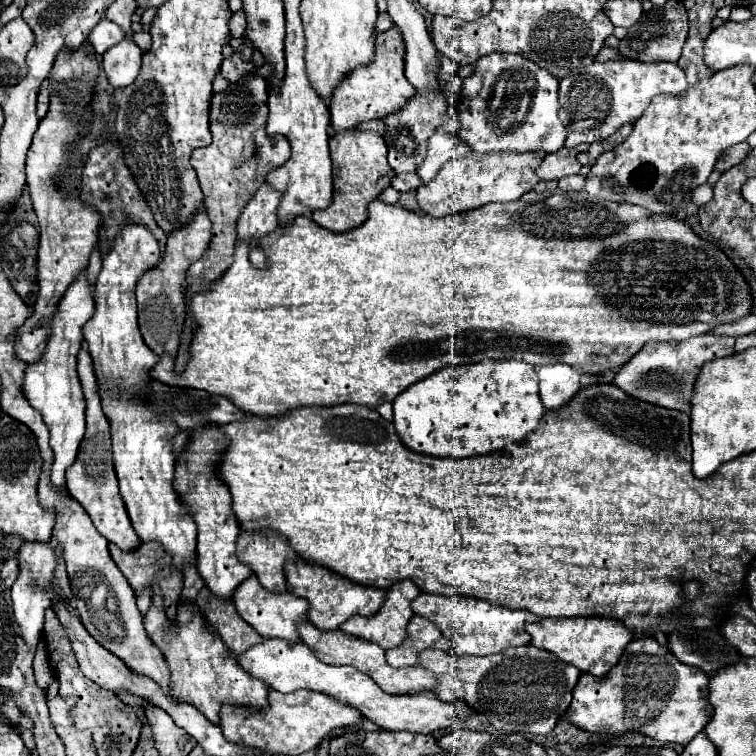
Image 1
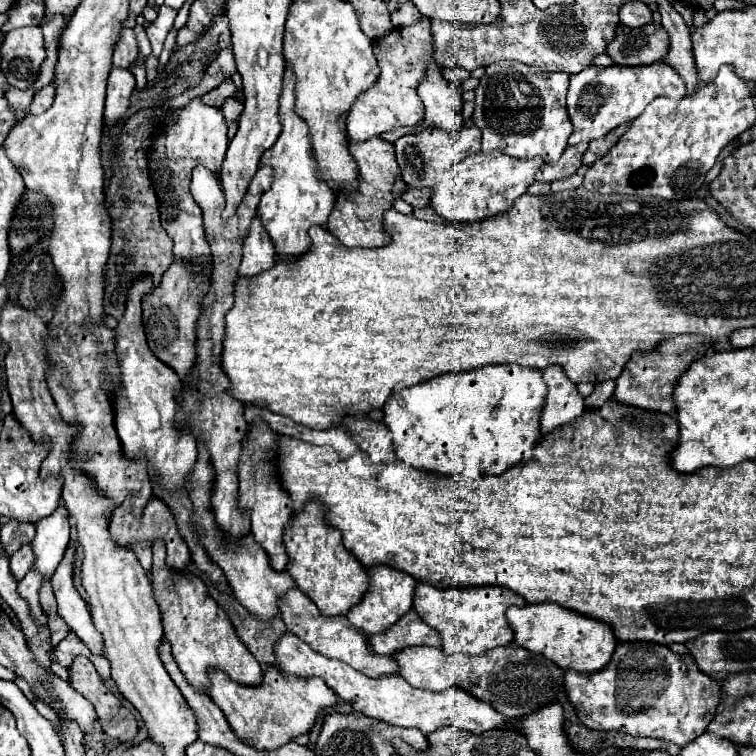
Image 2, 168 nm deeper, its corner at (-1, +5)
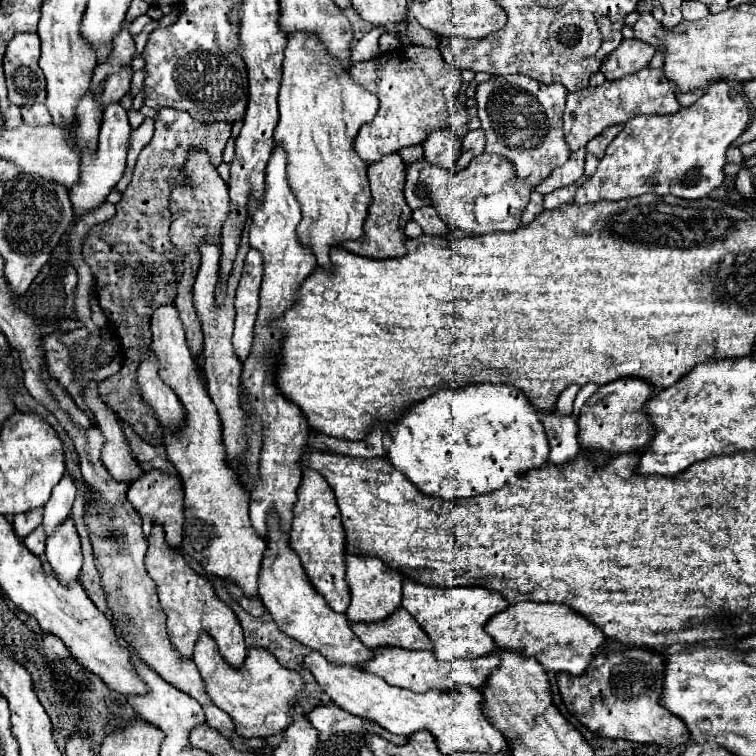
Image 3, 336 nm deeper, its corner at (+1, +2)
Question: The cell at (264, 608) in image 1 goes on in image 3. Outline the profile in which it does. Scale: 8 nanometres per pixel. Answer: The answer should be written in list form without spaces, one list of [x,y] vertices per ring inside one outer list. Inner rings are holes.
[[[163,305],[153,313],[151,333],[151,349],[159,363],[159,377],[177,393],[185,407],[183,429],[179,433],[165,431],[163,435],[167,457],[177,467],[185,487],[185,525],[181,549],[187,557],[201,563],[207,573],[227,577],[235,581],[245,595],[255,597],[261,559],[265,553],[265,539],[261,539],[261,535],[257,537],[255,529],[251,527],[249,493],[243,491],[233,469],[229,469],[221,441],[221,419],[217,417],[211,397],[207,395],[197,361],[187,347],[185,329],[179,321],[175,305]]]

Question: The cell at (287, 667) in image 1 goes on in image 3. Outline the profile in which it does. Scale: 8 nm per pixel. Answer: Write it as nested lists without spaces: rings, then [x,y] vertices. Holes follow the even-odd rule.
[[[311,651],[305,657],[305,667],[313,673],[319,687],[333,699],[335,705],[341,709],[371,719],[385,727],[389,733],[411,737],[415,731],[429,731],[437,747],[445,755],[453,755],[457,751],[471,751],[471,753],[509,753],[509,745],[505,735],[499,729],[489,725],[487,717],[481,711],[481,693],[471,685],[457,685],[451,691],[427,691],[427,693],[413,693],[407,689],[395,689],[381,681],[381,677],[365,673],[353,665],[337,665],[327,661],[321,653]]]

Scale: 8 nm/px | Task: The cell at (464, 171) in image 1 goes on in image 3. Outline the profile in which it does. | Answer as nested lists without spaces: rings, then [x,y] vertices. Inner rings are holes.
[[[483,153],[475,157],[467,169],[451,173],[433,167],[423,159],[407,165],[405,199],[409,207],[415,211],[425,205],[433,205],[447,225],[473,235],[515,231],[529,203],[529,193],[529,185],[525,185],[525,181],[517,181],[513,163],[501,155]]]

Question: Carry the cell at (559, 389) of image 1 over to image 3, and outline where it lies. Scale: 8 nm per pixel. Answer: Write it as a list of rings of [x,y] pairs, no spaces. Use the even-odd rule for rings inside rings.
[[[555,411],[549,413],[549,417],[541,417],[541,423],[545,427],[549,445],[551,445],[551,455],[549,455],[549,463],[561,467],[569,461],[573,461],[581,449],[579,441],[577,441],[577,423],[575,419],[569,417],[561,417]]]

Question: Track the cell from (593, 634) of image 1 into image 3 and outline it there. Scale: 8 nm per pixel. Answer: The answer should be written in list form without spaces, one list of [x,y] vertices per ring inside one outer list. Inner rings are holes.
[[[523,601],[509,605],[505,611],[493,615],[485,631],[495,639],[501,649],[517,649],[525,657],[535,657],[545,669],[565,671],[573,675],[585,673],[589,661],[595,657],[595,651],[605,643],[601,629],[589,625],[581,613],[575,613],[567,605],[553,603],[533,603]]]

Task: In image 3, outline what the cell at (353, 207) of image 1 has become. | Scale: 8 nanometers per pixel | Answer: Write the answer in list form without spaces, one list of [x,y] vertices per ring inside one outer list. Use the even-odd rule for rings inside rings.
[[[393,153],[389,157],[383,157],[381,161],[373,163],[367,167],[369,171],[369,183],[371,183],[371,195],[373,195],[373,203],[369,207],[369,215],[363,227],[363,237],[357,241],[347,241],[343,243],[343,249],[361,257],[369,257],[369,259],[393,259],[393,257],[403,257],[407,253],[405,249],[405,225],[407,221],[411,221],[411,209],[403,197],[403,189],[405,189],[405,163],[403,159]]]

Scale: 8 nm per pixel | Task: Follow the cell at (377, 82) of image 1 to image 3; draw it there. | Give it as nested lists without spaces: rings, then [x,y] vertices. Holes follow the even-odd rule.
[[[419,45],[399,47],[375,59],[355,63],[351,75],[355,83],[379,97],[375,119],[369,125],[363,125],[355,139],[355,151],[365,163],[375,163],[389,153],[419,145],[433,129],[451,129],[457,139],[463,139],[469,131],[467,107],[457,101],[461,73],[441,57],[439,49],[425,49]]]

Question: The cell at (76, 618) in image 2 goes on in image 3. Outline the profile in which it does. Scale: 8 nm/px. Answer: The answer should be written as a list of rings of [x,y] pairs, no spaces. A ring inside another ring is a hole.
[[[67,517],[49,537],[45,551],[59,581],[75,581],[81,573],[81,543],[71,517]]]

